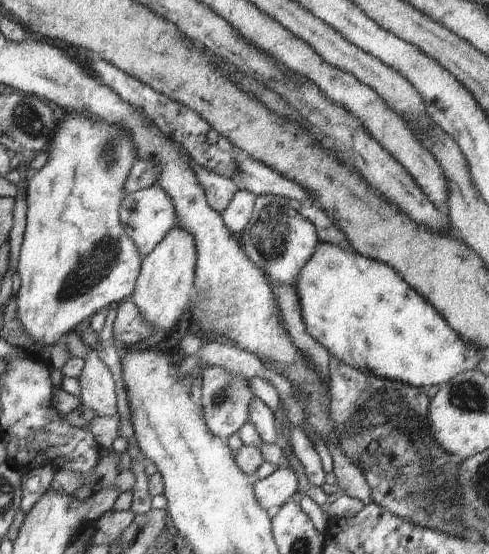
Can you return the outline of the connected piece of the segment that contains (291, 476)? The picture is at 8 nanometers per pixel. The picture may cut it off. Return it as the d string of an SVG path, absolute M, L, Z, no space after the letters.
M279 467L262 480L252 482L257 502L266 510L282 507L299 489L298 477L292 467Z

